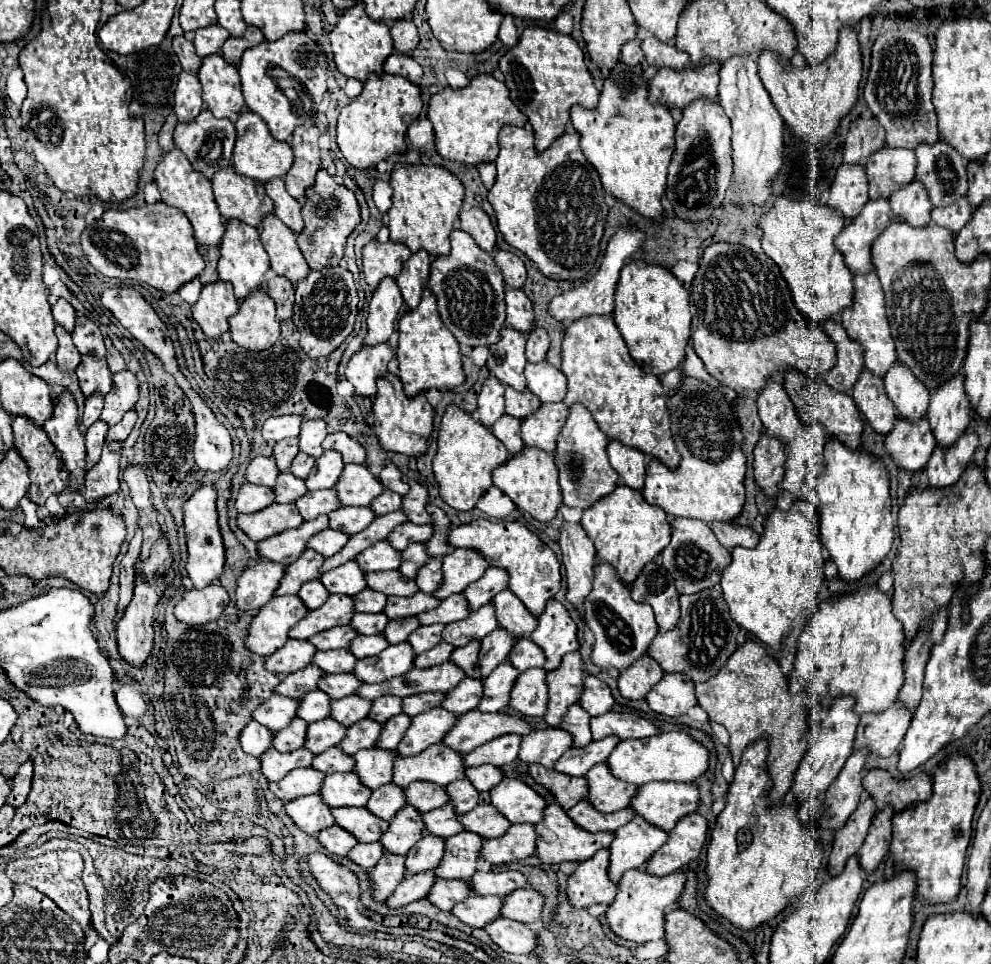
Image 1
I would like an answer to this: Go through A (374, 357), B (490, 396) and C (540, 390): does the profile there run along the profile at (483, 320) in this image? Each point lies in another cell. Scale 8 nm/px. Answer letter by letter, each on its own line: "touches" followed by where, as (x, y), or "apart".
A: apart
B: apart
C: apart

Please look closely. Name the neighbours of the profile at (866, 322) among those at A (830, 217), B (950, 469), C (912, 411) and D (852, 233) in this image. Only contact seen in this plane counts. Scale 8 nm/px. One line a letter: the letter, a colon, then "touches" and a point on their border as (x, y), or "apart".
A: touches (852, 297)
B: apart
C: touches (888, 370)
D: touches (862, 273)

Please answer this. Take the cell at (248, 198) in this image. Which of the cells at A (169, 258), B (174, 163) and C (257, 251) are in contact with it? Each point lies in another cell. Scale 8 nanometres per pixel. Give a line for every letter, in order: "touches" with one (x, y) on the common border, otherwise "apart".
A: apart
B: touches (215, 202)
C: touches (243, 222)

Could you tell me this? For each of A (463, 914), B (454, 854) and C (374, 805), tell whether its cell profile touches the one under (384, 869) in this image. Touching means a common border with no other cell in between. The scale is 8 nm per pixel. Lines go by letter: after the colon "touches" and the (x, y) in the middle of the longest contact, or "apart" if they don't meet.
A: apart
B: apart
C: apart

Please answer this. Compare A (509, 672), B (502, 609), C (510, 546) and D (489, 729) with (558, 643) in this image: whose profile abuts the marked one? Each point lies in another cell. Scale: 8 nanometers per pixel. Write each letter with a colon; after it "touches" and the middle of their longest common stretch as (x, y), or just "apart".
A: apart
B: touches (534, 628)
C: touches (544, 608)
D: apart

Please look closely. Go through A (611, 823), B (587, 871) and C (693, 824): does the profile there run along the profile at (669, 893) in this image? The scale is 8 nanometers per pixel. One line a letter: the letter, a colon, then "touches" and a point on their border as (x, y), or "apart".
A: apart
B: touches (614, 895)
C: touches (660, 875)

